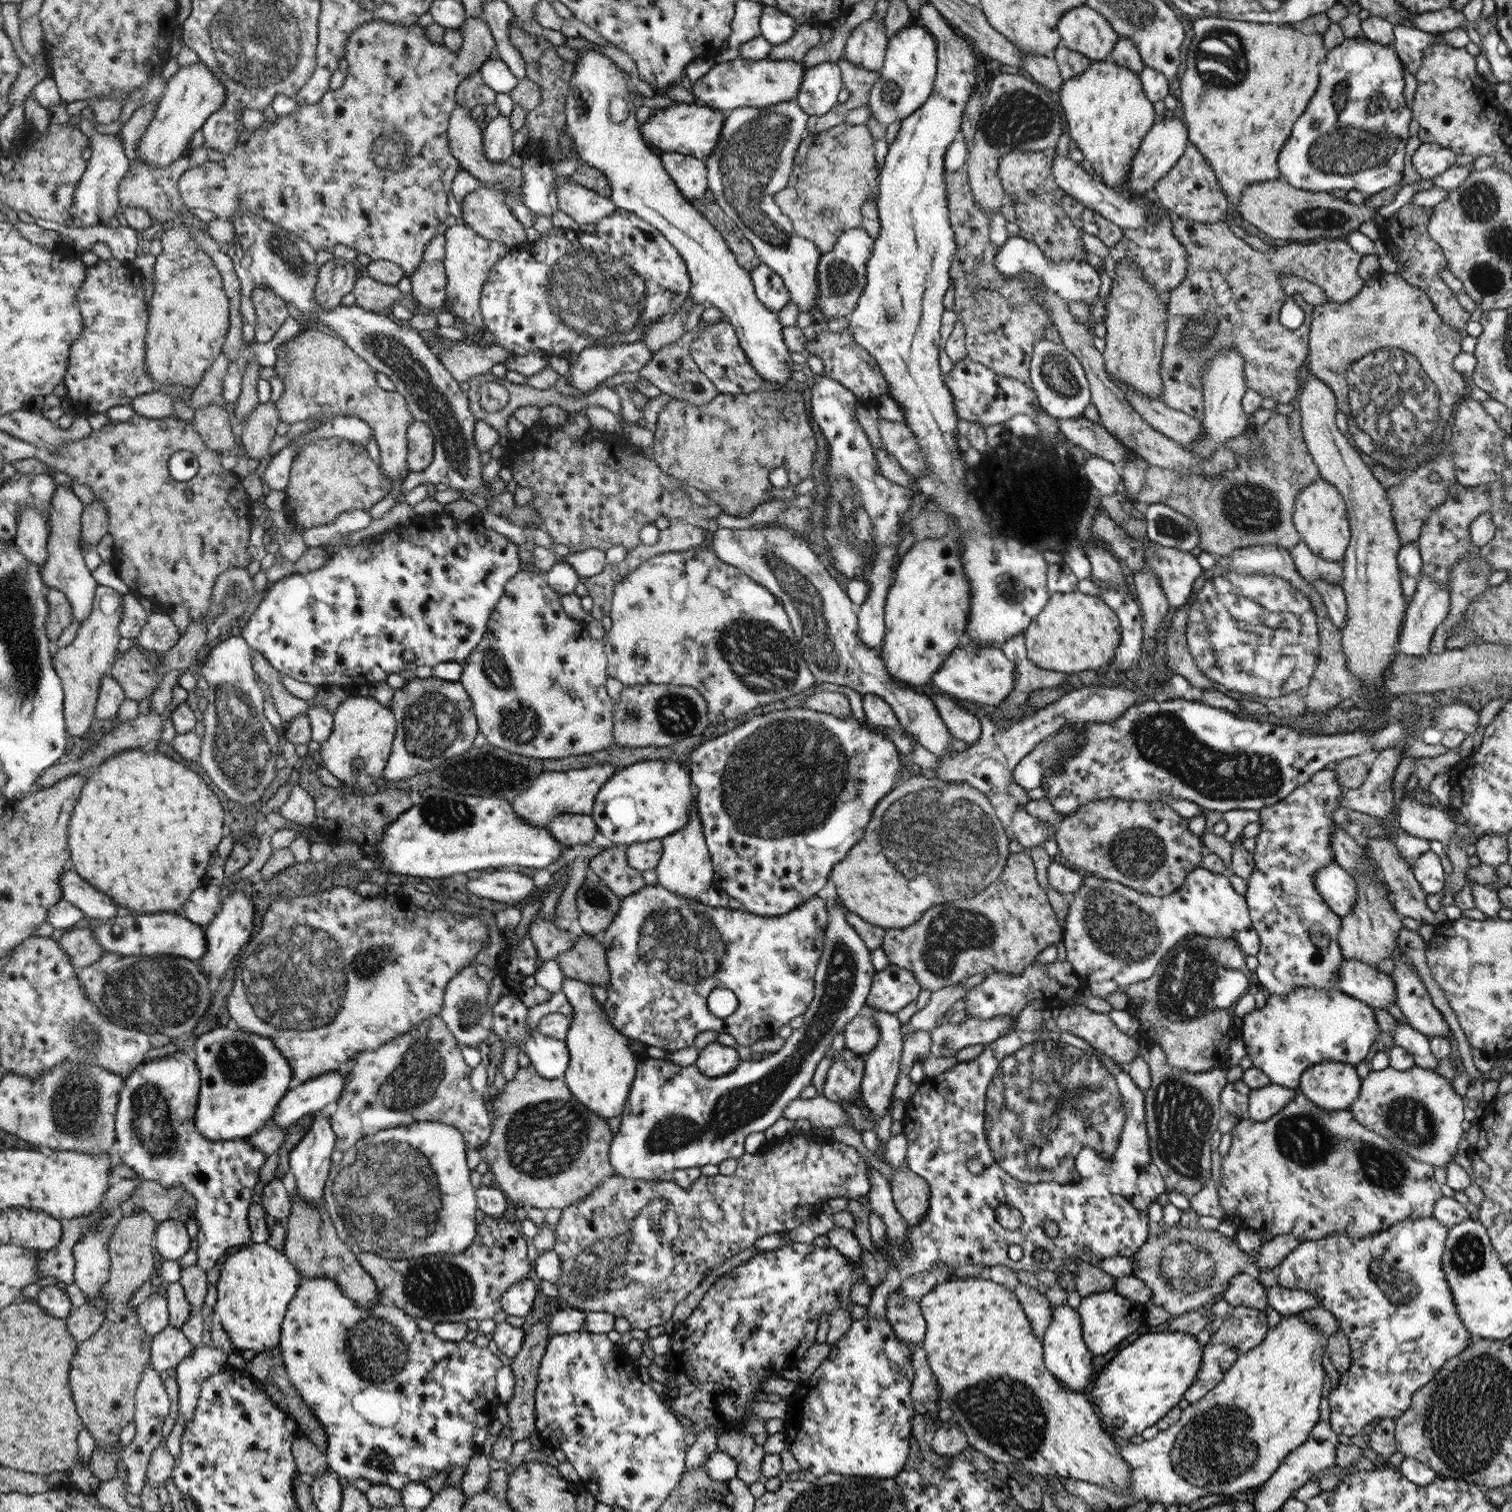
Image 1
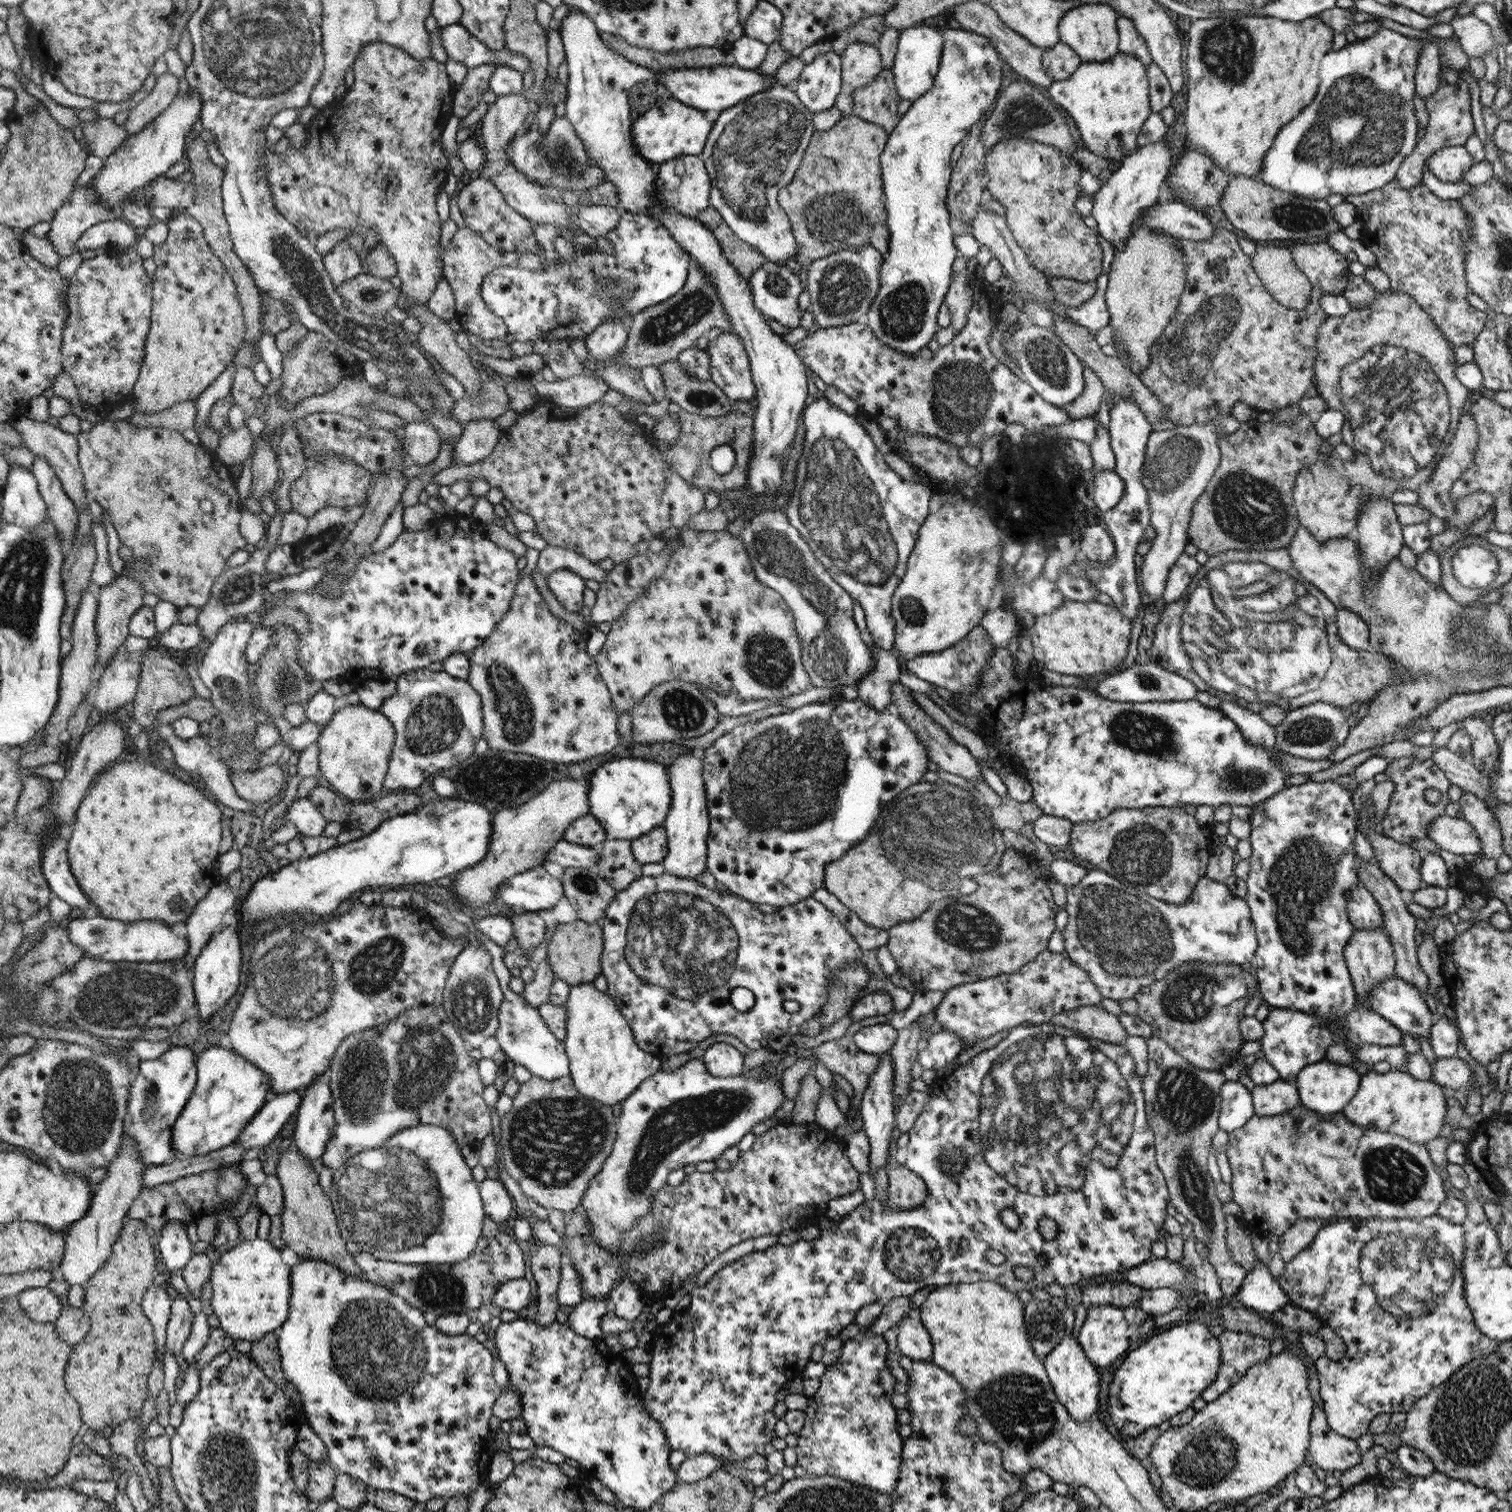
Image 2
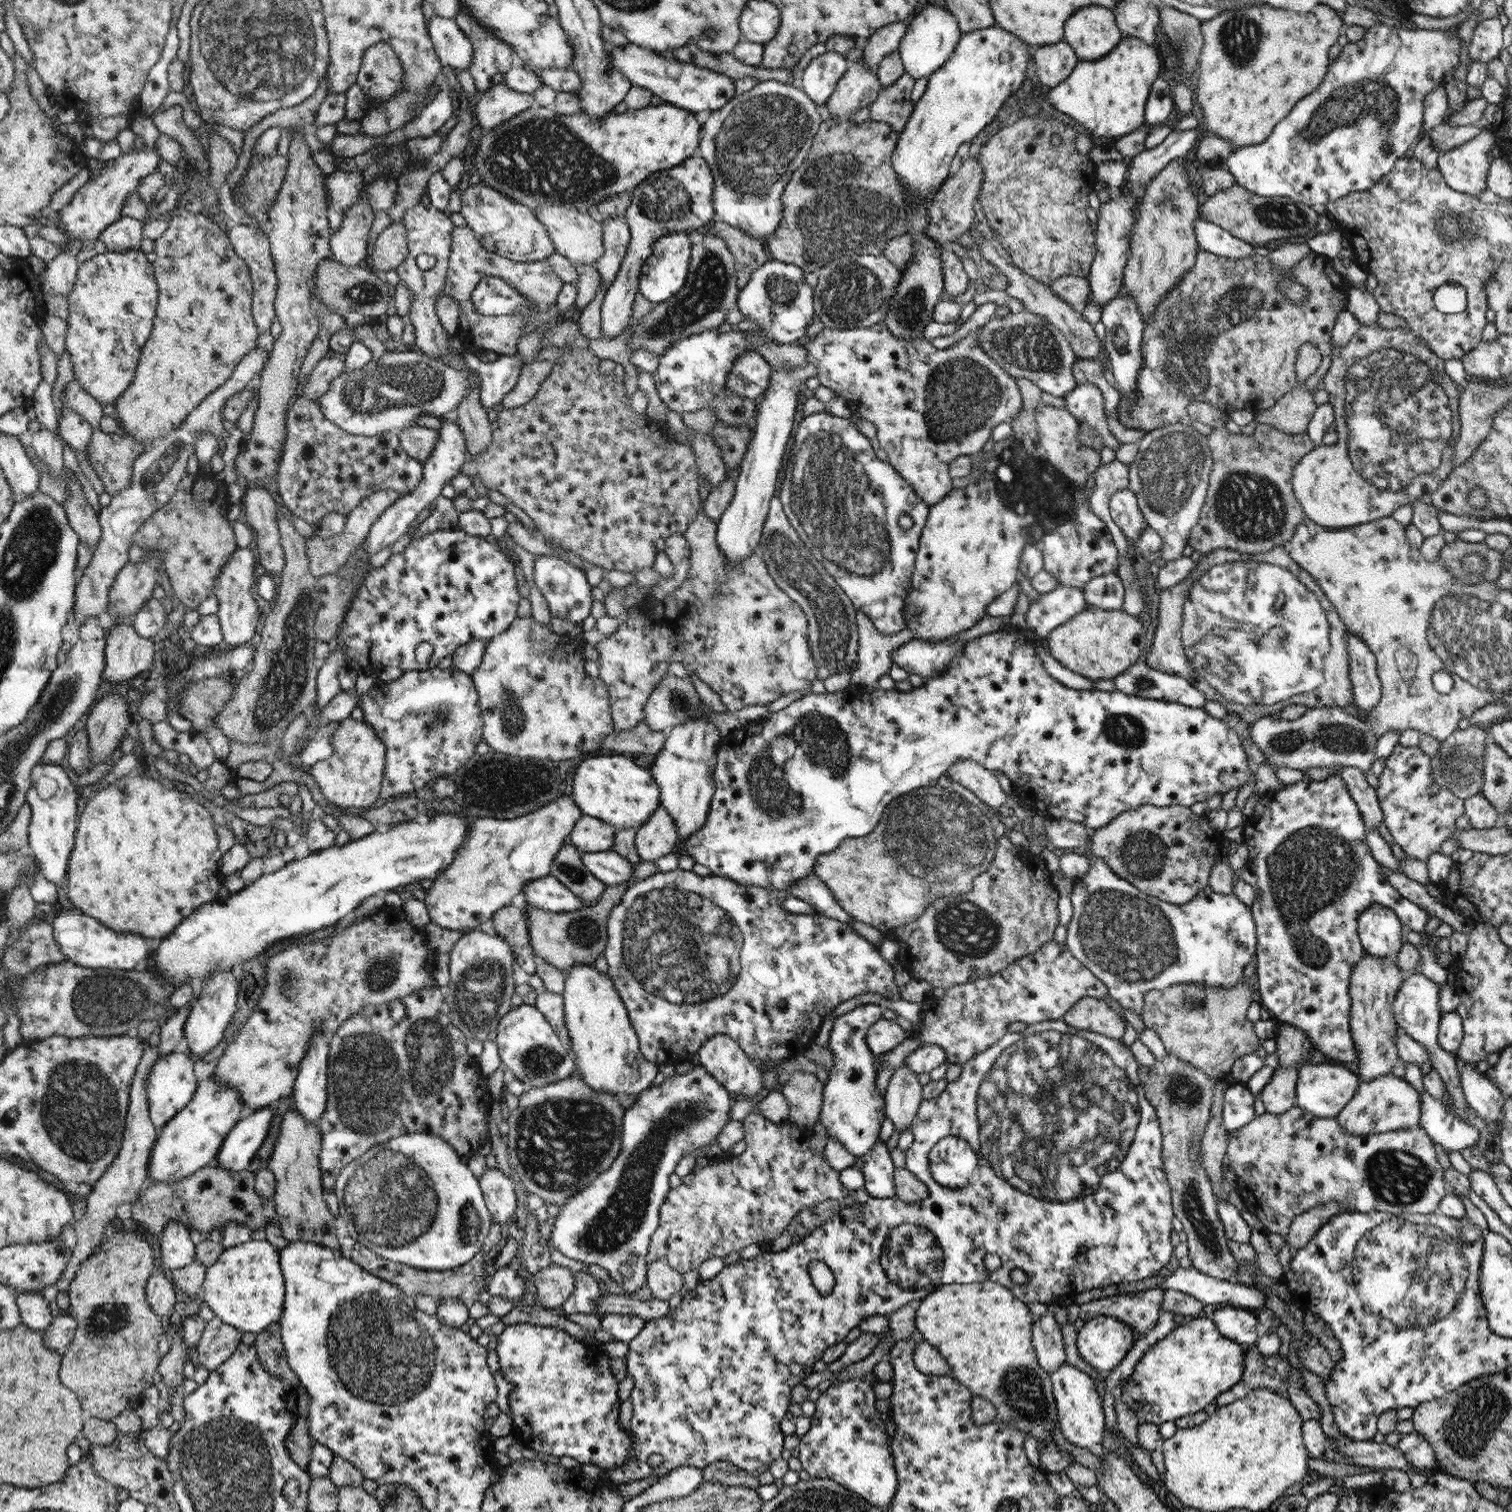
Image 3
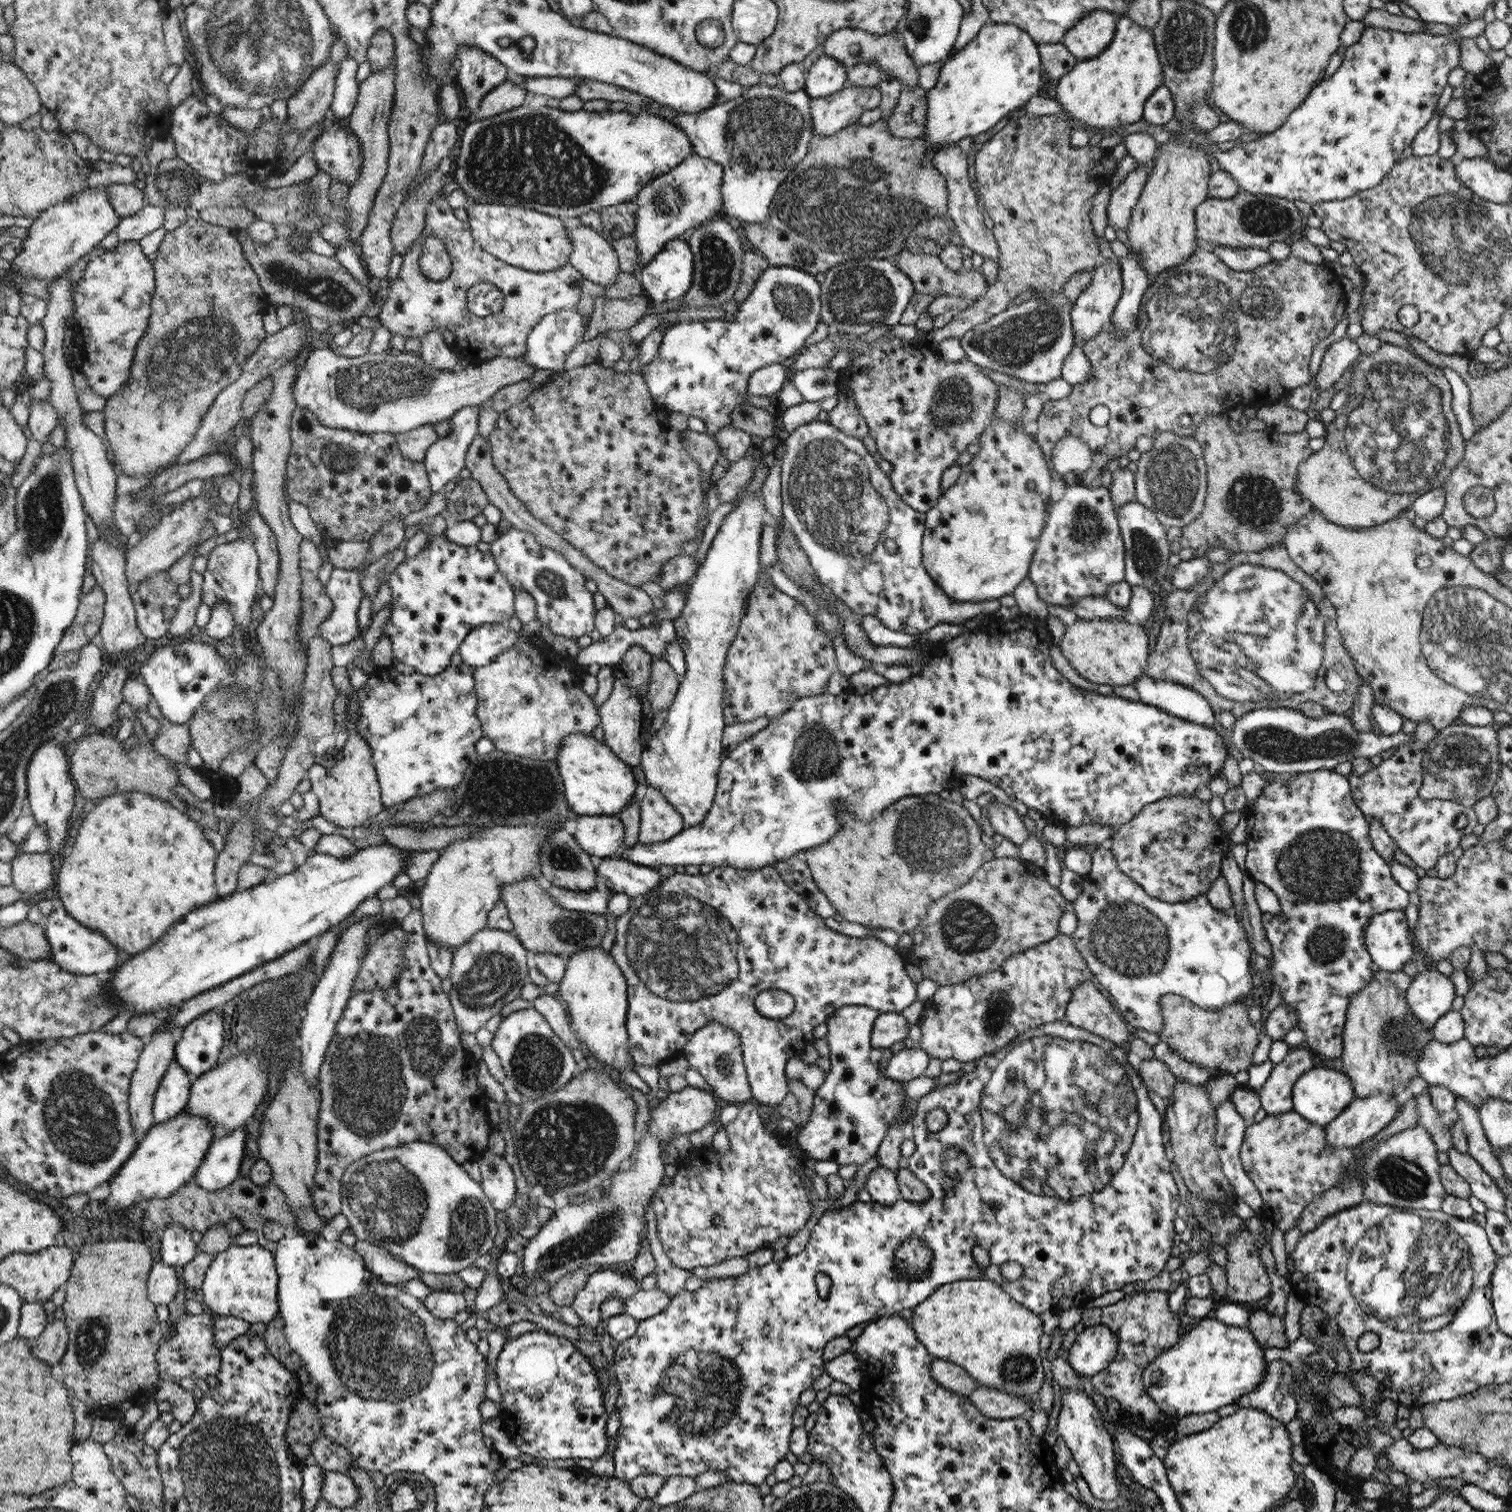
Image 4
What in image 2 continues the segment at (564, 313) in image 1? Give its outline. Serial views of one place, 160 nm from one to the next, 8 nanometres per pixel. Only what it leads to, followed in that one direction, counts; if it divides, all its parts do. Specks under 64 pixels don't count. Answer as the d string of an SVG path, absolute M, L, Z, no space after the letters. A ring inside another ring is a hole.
M621 210L620 223L618 223L618 227L616 227L614 231L610 231L606 238L613 244L616 252L615 256L608 256L608 254L599 251L598 246L594 244L594 249L590 248L590 251L586 251L586 253L576 251L572 261L569 262L562 260L562 263L558 263L558 265L554 265L554 267L547 266L544 270L541 270L541 272L532 272L527 268L508 266L496 268L494 271L491 271L483 281L483 301L488 307L490 307L494 315L497 315L498 317L500 316L502 324L507 325L508 333L512 334L516 340L515 342L520 341L521 343L527 343L528 341L534 341L536 338L540 338L540 336L546 336L548 340L566 339L568 341L573 341L585 340L588 335L594 332L595 328L598 327L600 323L603 323L604 319L607 319L612 315L620 315L622 320L626 320L626 318L630 318L632 320L632 316L636 313L643 311L649 306L654 306L655 304L660 304L661 302L668 300L668 298L671 298L674 294L677 294L680 290L682 290L682 288L684 288L684 284L687 282L691 257L684 252L683 246L680 245L672 234L668 232L668 230L664 228L664 226L656 219L652 219L650 216L624 212Z

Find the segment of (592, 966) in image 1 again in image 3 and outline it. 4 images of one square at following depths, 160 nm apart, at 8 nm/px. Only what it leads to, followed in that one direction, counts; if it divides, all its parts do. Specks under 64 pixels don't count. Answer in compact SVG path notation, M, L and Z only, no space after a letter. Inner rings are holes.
M644 861L635 866L633 878L624 884L607 887L606 894L589 907L568 912L550 912L544 909L525 906L525 915L529 928L529 939L538 961L557 966L560 970L568 971L579 964L594 964L594 961L607 948L610 937L607 935L607 920L612 908L620 902L621 896L628 886L640 882L658 872L655 861Z

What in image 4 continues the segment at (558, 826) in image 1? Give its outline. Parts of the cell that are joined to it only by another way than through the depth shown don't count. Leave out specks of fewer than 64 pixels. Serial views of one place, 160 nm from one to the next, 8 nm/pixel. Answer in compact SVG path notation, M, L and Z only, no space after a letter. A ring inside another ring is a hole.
M618 816L576 817L574 838L584 852L600 858L617 854L624 845L624 825Z

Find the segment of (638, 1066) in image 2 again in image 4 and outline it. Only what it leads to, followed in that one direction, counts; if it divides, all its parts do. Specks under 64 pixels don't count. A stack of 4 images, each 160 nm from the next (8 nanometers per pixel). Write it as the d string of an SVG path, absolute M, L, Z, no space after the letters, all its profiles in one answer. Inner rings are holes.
M601 946L587 948L570 956L565 968L563 980L559 983L559 995L566 1000L572 1016L572 1028L580 1035L581 1043L592 1052L596 1058L605 1066L605 1072L609 1068L631 1068L628 1063L630 1055L630 1040L626 1028L626 1017L628 1008L627 980L623 969L616 964L615 957L611 952L604 951Z

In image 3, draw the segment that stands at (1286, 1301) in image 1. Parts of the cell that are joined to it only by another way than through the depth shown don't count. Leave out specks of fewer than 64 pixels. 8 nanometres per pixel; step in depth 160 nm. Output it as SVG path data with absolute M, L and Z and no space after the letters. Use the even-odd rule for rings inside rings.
M1193 1265L1189 1268L1178 1267L1164 1279L1160 1288L1163 1291L1183 1292L1205 1305L1212 1304L1215 1307L1227 1306L1252 1311L1266 1306L1265 1294L1259 1288L1215 1279L1200 1272Z

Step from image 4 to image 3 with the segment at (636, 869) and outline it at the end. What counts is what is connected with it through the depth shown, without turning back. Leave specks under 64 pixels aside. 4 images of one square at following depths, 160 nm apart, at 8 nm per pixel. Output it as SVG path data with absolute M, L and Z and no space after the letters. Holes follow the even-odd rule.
M612 850L583 853L583 863L608 887L624 884L633 878L635 866L620 853Z

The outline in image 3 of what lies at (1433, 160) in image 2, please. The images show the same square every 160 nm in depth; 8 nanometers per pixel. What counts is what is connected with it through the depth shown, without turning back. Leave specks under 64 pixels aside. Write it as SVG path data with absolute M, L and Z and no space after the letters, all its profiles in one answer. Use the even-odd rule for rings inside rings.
M1479 130L1475 133L1475 138L1440 153L1437 160L1446 184L1473 197L1487 189L1486 179L1492 159L1489 152L1495 143L1490 130Z

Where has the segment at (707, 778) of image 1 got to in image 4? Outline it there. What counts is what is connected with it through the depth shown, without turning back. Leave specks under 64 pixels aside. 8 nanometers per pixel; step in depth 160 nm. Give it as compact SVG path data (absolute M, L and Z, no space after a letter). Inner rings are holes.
M1020 614L1006 624L994 626L994 630L988 630L988 632L974 630L956 635L956 638L951 638L944 646L942 660L940 656L930 658L930 662L925 664L922 671L910 676L904 682L881 685L862 696L843 691L837 696L825 692L822 695L801 698L792 705L790 710L776 716L768 727L744 740L732 752L728 752L728 755L724 754L723 768L720 768L719 775L719 791L716 792L712 810L707 812L702 823L691 827L686 826L680 835L668 840L667 843L638 843L632 848L624 849L622 854L617 853L617 856L632 864L653 868L678 866L678 864L682 866L710 864L713 867L724 865L737 869L773 866L779 860L790 859L791 856L805 852L807 848L828 844L828 838L832 838L840 828L839 817L835 814L838 807L846 807L851 813L860 816L862 820L870 822L876 814L884 812L897 800L908 796L936 794L938 790L944 790L944 772L946 772L946 778L950 780L956 778L956 772L958 776L960 774L980 776L996 784L998 788L1002 788L1013 800L1025 803L1028 808L1041 811L1043 818L1047 821L1054 822L1054 816L1057 815L1060 824L1065 824L1066 828L1100 824L1112 827L1114 830L1132 820L1142 808L1149 804L1182 795L1194 797L1196 788L1202 784L1210 784L1212 779L1223 777L1224 762L1230 755L1224 740L1214 729L1184 721L1176 715L1168 714L1144 702L1134 702L1116 695L1104 696L1098 691L1086 691L1072 684L1054 666L1049 649L1051 645L1051 637L1043 621Z

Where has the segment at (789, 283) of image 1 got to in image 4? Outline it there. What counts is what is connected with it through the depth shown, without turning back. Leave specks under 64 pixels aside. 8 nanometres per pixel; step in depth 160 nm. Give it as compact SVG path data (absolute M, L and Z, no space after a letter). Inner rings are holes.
M584 78L581 79L576 95L585 101L603 98L609 102L629 102L632 106L659 113L678 124L690 137L698 156L723 166L723 204L720 216L736 225L759 225L768 220L768 208L776 196L778 186L807 156L814 137L811 98L805 89L786 92L780 86L765 87L764 84L758 84L740 97L722 99L698 113L678 111L624 88Z

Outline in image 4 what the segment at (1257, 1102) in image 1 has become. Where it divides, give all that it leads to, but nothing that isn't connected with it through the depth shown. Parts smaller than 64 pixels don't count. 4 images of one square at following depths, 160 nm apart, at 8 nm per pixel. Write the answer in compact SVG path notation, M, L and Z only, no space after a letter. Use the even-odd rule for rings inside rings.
M1298 1047L1290 1051L1278 1064L1273 1065L1270 1076L1257 1093L1261 1107L1268 1115L1294 1111L1293 1088L1295 1082L1308 1070L1314 1068L1314 1051Z

